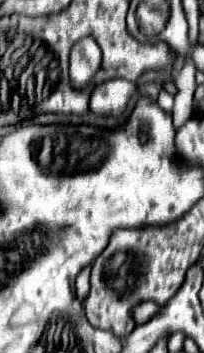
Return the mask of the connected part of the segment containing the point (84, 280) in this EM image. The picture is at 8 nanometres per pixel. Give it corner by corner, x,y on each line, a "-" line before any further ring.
86,267
86,269
76,277
76,297
78,297
80,301
86,299
86,293
88,293
88,289
90,289
88,279
90,279
90,267

